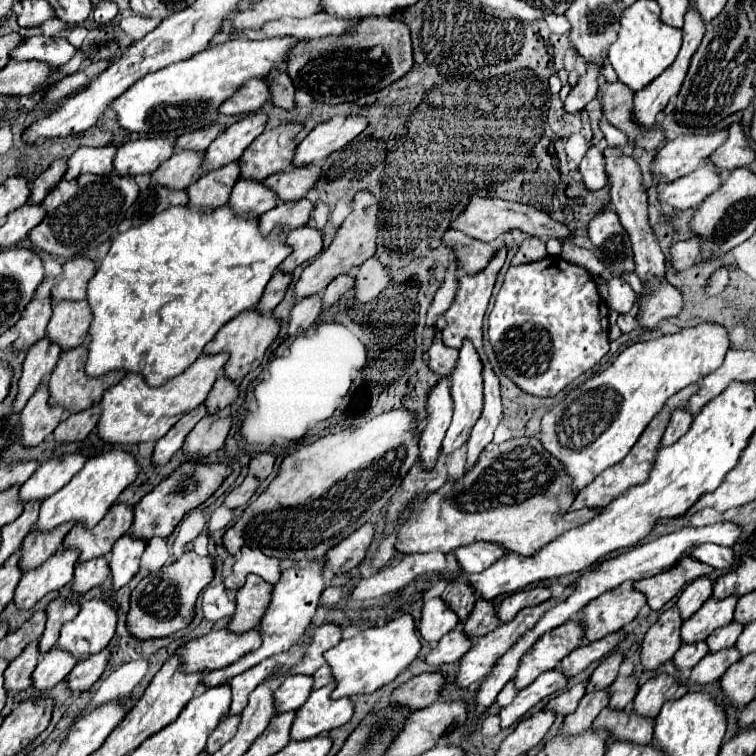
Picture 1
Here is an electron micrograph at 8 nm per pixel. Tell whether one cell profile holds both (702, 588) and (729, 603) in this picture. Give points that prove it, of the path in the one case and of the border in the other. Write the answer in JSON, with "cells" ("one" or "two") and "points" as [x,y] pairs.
{"cells":"two","points":[[683,620],[687,620],[688,618],[690,618],[690,616],[693,616],[704,605],[704,602],[706,602],[706,600],[709,600],[712,597]]}

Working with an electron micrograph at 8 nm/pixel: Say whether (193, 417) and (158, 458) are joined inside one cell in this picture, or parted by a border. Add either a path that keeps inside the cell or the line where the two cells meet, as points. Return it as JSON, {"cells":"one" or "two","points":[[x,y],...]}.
{"cells":"one","points":[[175,440]]}

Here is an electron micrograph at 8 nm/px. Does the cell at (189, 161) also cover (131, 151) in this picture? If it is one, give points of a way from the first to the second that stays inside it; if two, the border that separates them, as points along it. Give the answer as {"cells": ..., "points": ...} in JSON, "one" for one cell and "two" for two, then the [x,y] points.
{"cells":"two","points":[[152,174],[152,172],[155,172],[166,160],[169,160],[175,154],[175,151]]}

